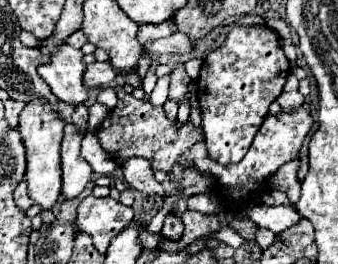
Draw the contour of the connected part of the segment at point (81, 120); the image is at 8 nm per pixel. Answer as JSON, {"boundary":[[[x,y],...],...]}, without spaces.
{"boundary":[[[79,106],[79,108],[75,108],[71,122],[77,126],[77,130],[81,130],[81,132],[85,134],[85,132],[87,132],[87,118],[89,118],[87,106]]]}

